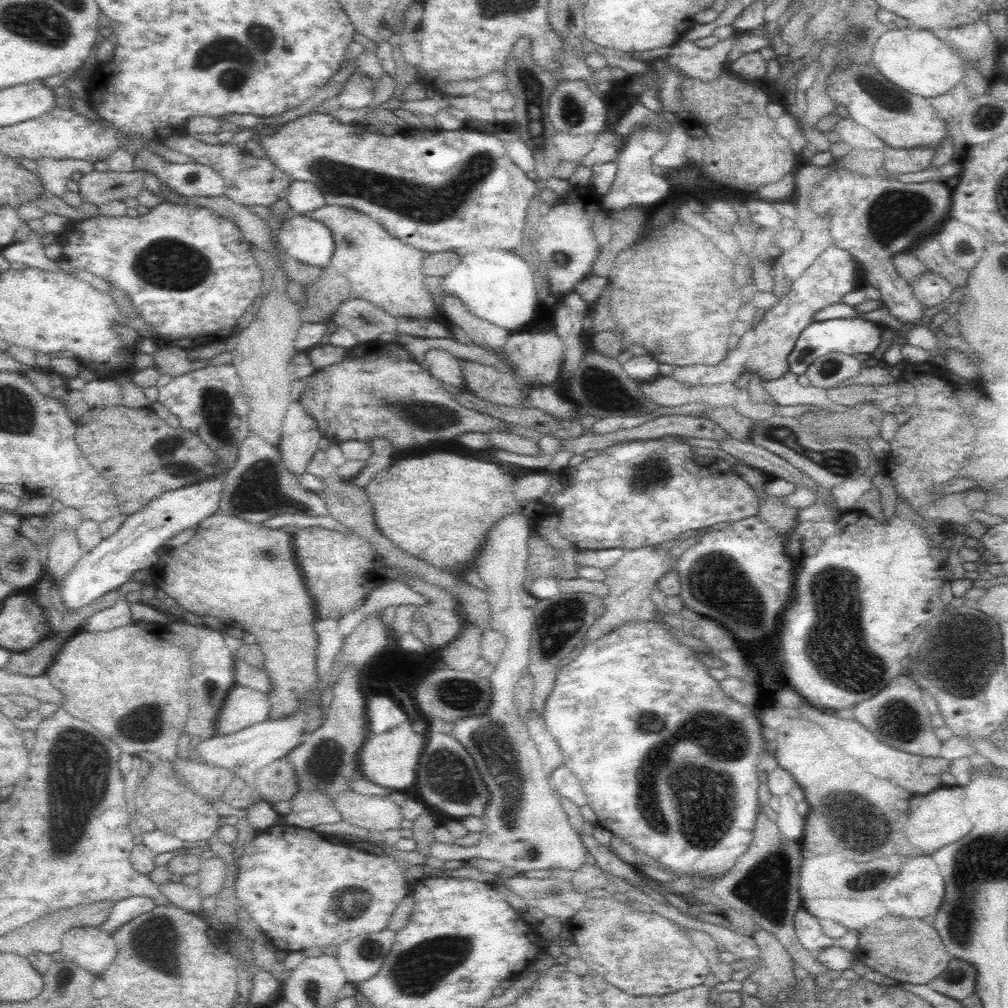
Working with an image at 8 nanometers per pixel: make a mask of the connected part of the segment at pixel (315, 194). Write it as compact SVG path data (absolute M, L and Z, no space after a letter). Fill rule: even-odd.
M292 181L286 189L286 198L293 214L304 215L326 205L322 191L314 183Z

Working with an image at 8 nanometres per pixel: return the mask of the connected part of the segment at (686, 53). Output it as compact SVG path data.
M738 32L727 39L719 40L710 48L700 47L693 42L680 38L664 56L666 65L680 71L682 76L692 76L703 82L712 82L720 76L720 72L727 64L726 56L732 50Z

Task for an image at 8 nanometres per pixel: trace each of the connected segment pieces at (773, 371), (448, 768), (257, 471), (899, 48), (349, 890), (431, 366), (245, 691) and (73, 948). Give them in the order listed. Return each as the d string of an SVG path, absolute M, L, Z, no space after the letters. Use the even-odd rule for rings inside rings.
M830 245L801 275L798 275L790 290L779 296L778 302L765 311L760 321L743 327L740 331L740 344L734 344L721 363L712 366L675 366L671 377L690 386L735 383L745 371L749 376L752 373L757 374L764 385L768 380L778 380L789 371L787 358L792 353L799 334L815 321L811 316L824 307L842 303L843 296L861 284L860 268L856 259L848 254L848 251Z
M436 726L426 732L427 743L418 761L418 792L424 798L429 809L442 817L460 820L466 816L482 817L488 802L490 791L474 763L472 755L458 742L448 730ZM420 776L420 778L418 778Z
M252 431L240 446L234 466L225 474L218 512L250 523L263 523L268 517L282 513L330 515L321 494L300 487L297 475L281 463L279 449Z
M888 30L874 45L871 58L872 65L878 73L884 75L896 86L930 98L940 96L960 84L965 76L965 61L961 55L952 50L946 42L936 38L930 30Z
M282 822L253 833L253 839L245 846L237 864L236 880L230 881L240 908L256 920L260 930L270 936L270 942L282 953L310 946L330 946L332 950L349 938L380 932L388 928L394 909L411 893L406 875L393 857L358 850L338 835L318 833Z
M435 349L424 354L423 366L450 390L466 389L459 359L448 352Z
M235 684L215 720L218 735L229 735L267 720L270 703L262 691Z
M83 926L67 930L61 938L60 952L88 972L100 976L114 960L117 944L100 927Z

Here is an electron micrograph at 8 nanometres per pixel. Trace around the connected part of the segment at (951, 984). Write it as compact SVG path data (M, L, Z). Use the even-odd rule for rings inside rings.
M952 958L946 970L930 982L926 982L926 985L950 998L961 1001L974 993L974 978L976 978L976 967L972 963Z

